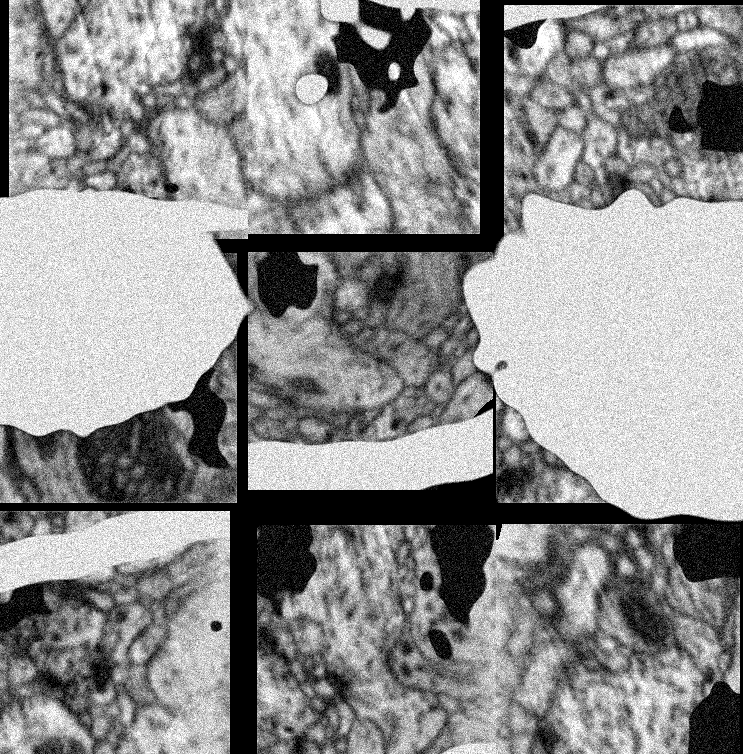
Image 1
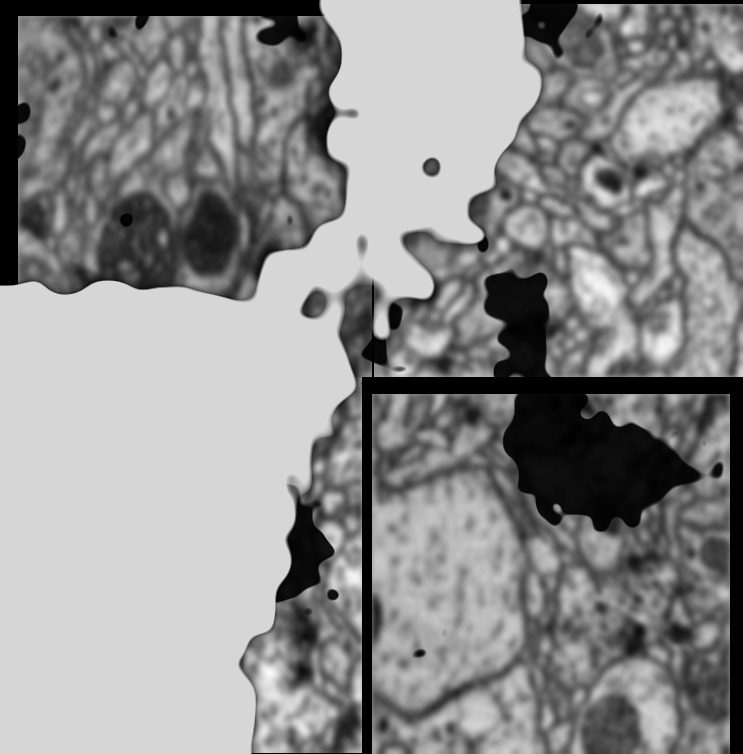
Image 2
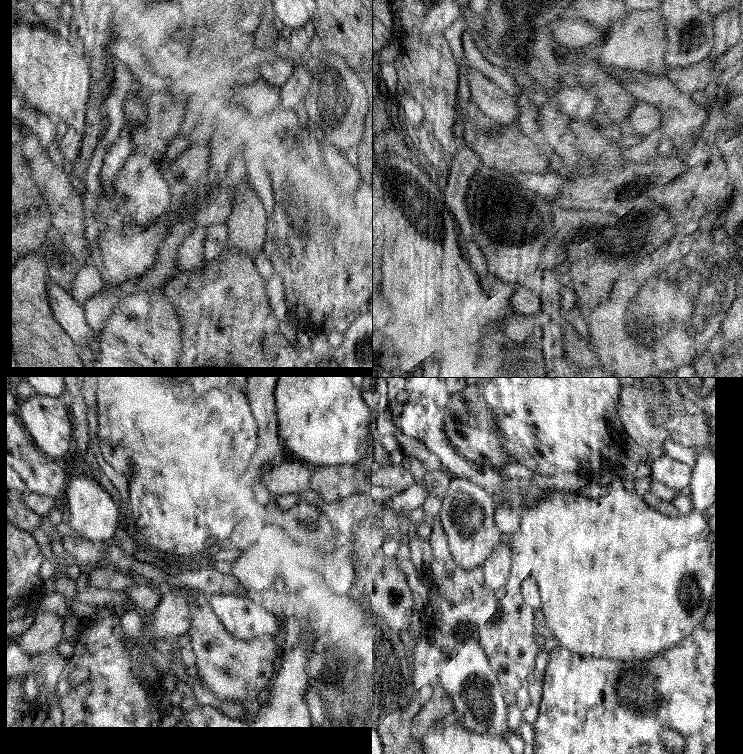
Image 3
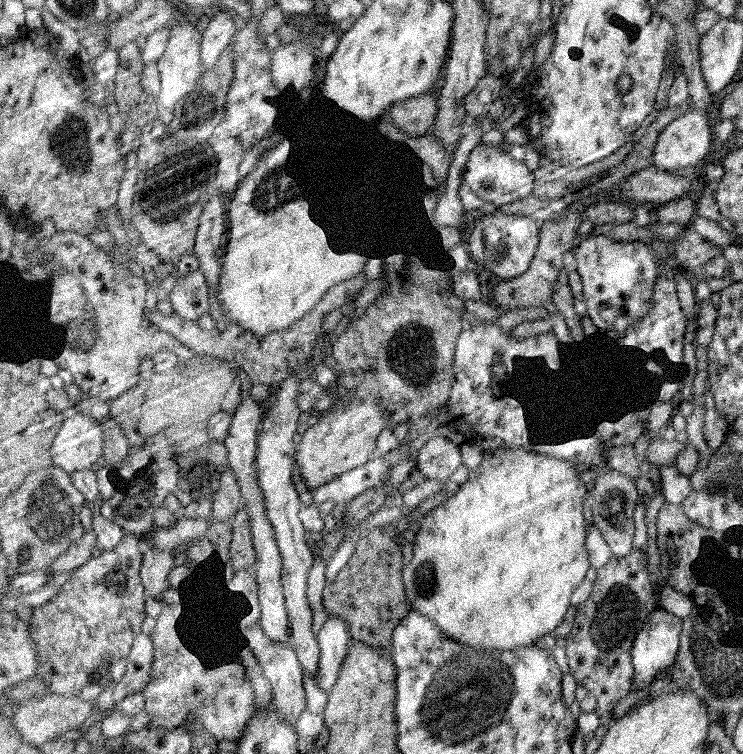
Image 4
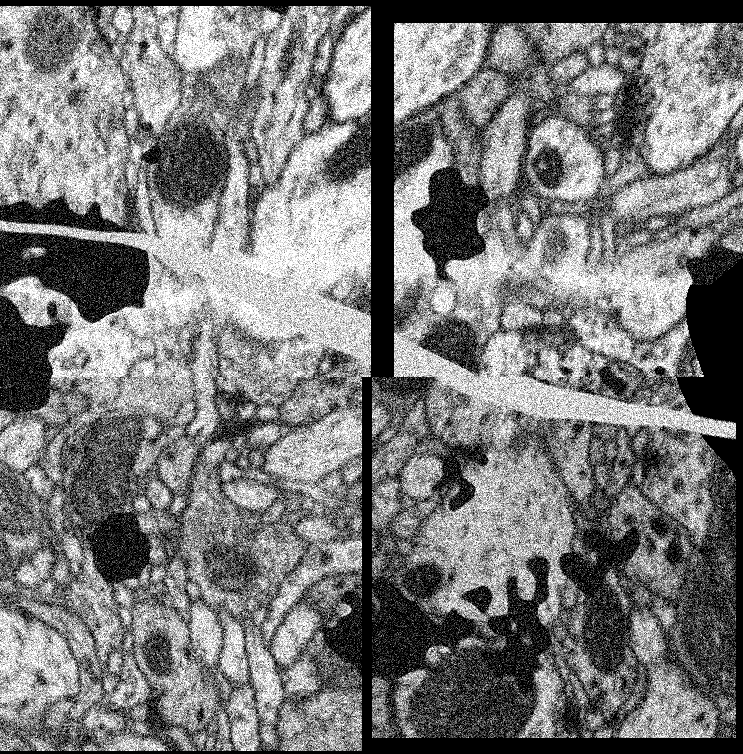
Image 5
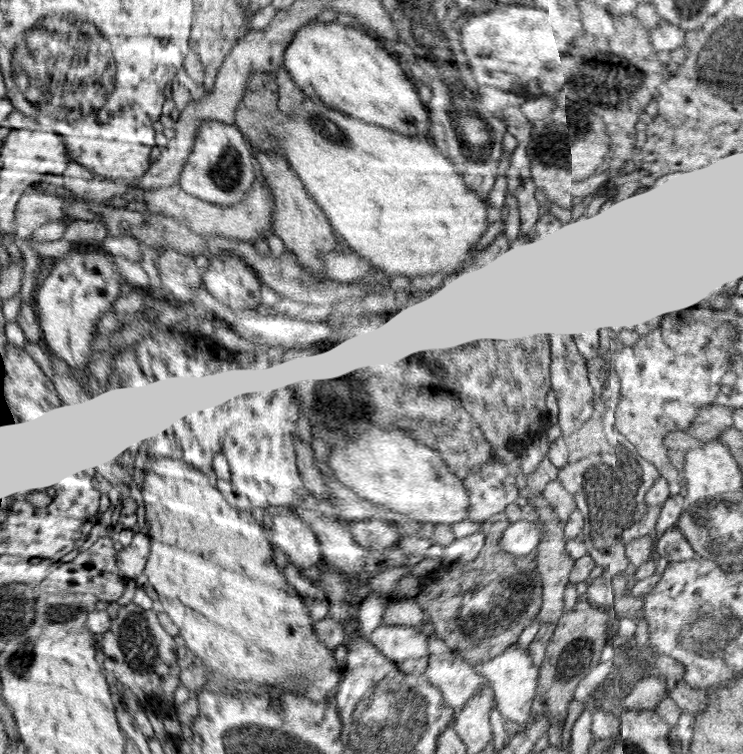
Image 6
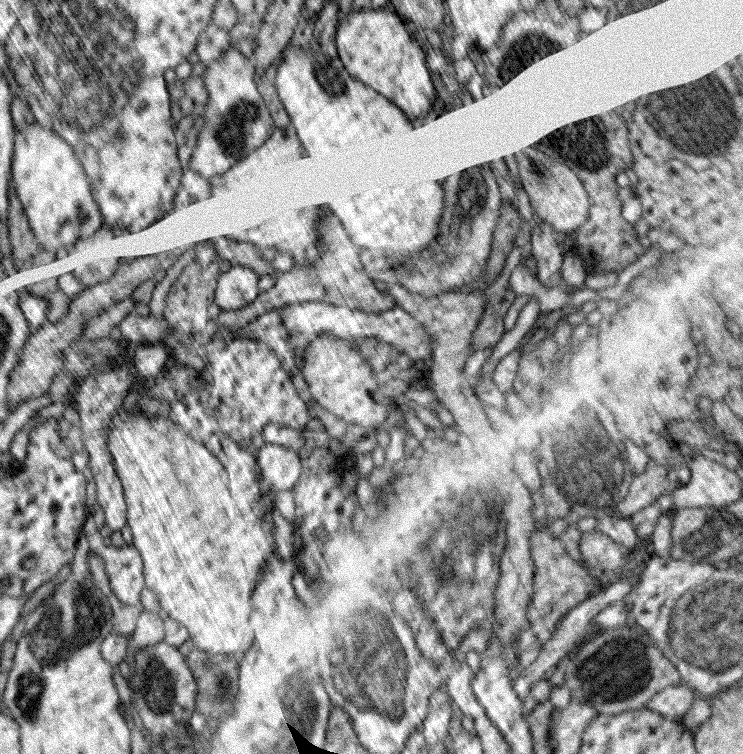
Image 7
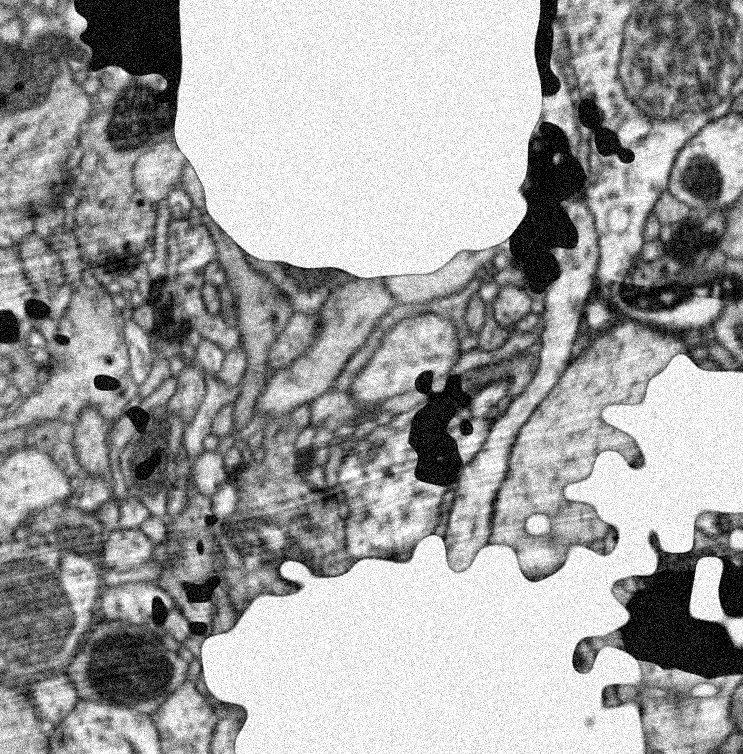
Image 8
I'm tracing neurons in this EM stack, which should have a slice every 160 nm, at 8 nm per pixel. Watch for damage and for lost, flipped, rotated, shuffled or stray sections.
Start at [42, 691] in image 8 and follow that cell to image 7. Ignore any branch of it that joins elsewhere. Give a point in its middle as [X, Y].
[674, 701]

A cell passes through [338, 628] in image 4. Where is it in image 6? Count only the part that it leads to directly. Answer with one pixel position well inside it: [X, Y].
[411, 652]

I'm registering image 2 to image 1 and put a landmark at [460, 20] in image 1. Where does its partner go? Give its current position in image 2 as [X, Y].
[623, 183]

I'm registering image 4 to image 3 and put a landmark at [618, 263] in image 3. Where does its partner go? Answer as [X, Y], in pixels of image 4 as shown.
[105, 263]

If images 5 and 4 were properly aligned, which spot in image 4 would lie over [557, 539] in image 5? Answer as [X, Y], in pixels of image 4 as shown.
[579, 539]

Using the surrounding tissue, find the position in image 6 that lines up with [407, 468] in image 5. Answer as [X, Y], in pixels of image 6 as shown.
[322, 534]

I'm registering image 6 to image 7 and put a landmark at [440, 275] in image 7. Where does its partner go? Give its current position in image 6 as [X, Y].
[437, 256]

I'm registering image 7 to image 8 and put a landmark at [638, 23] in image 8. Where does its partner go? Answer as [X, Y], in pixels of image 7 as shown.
[117, 18]

